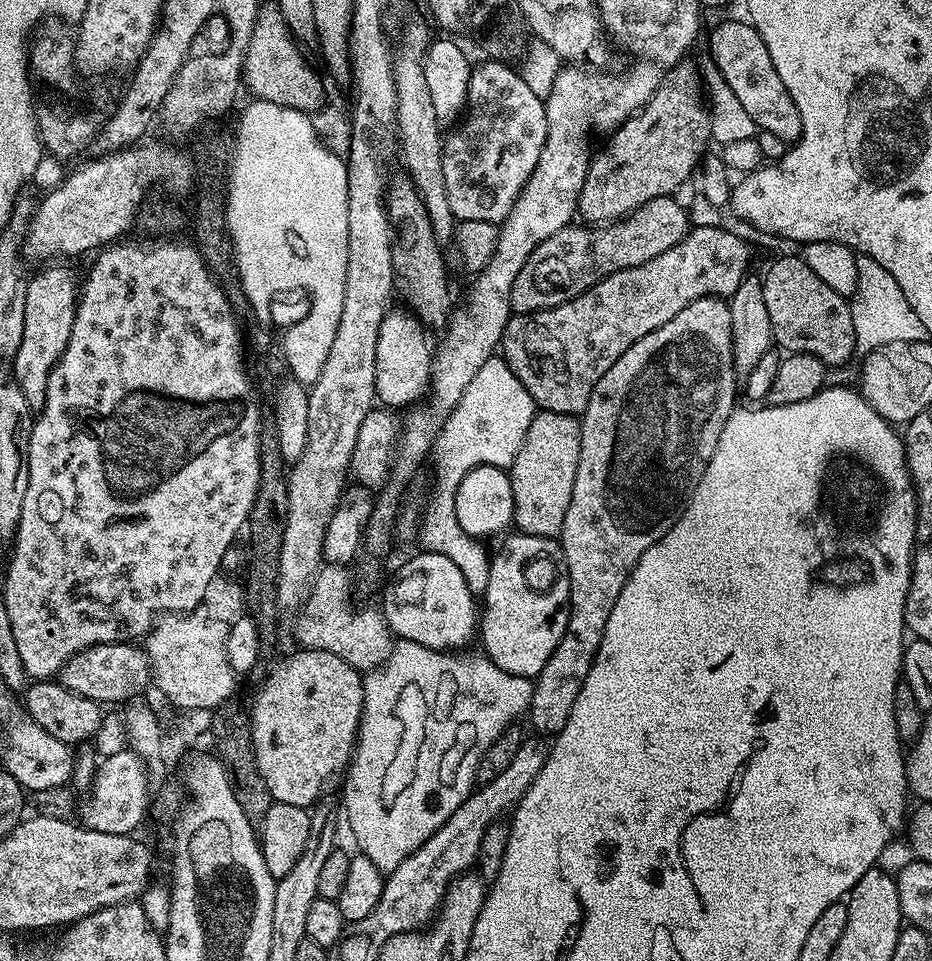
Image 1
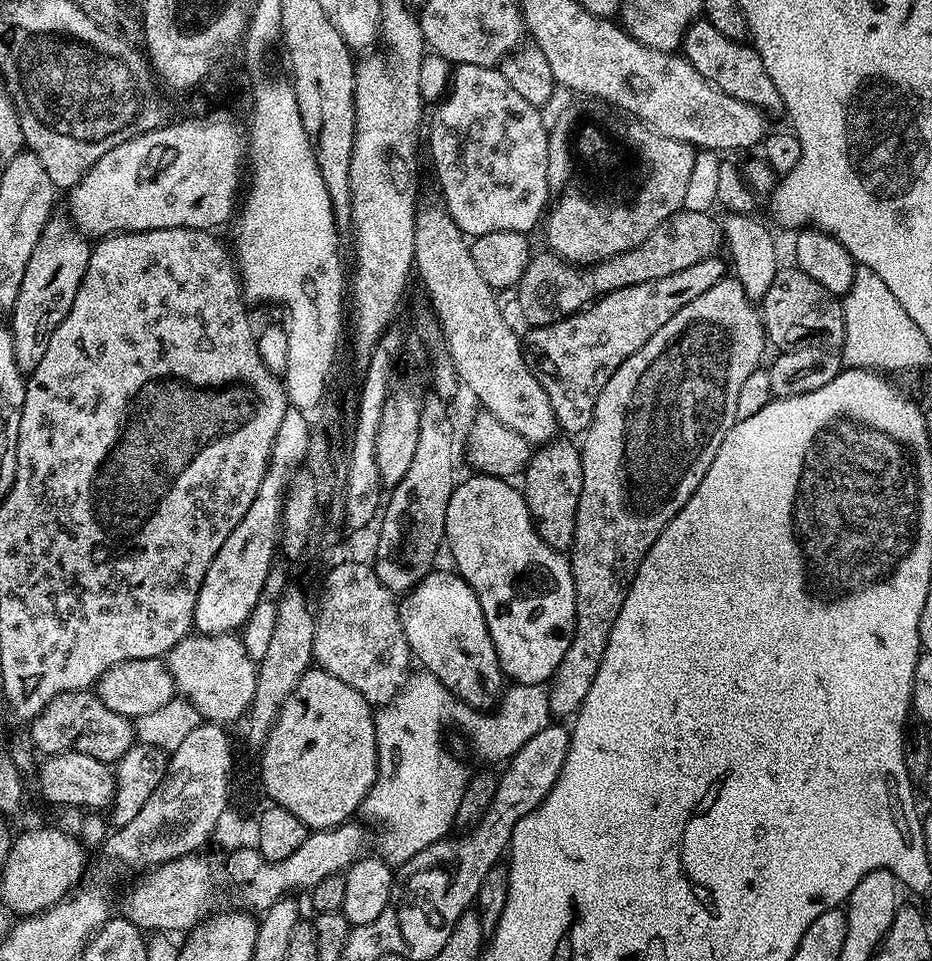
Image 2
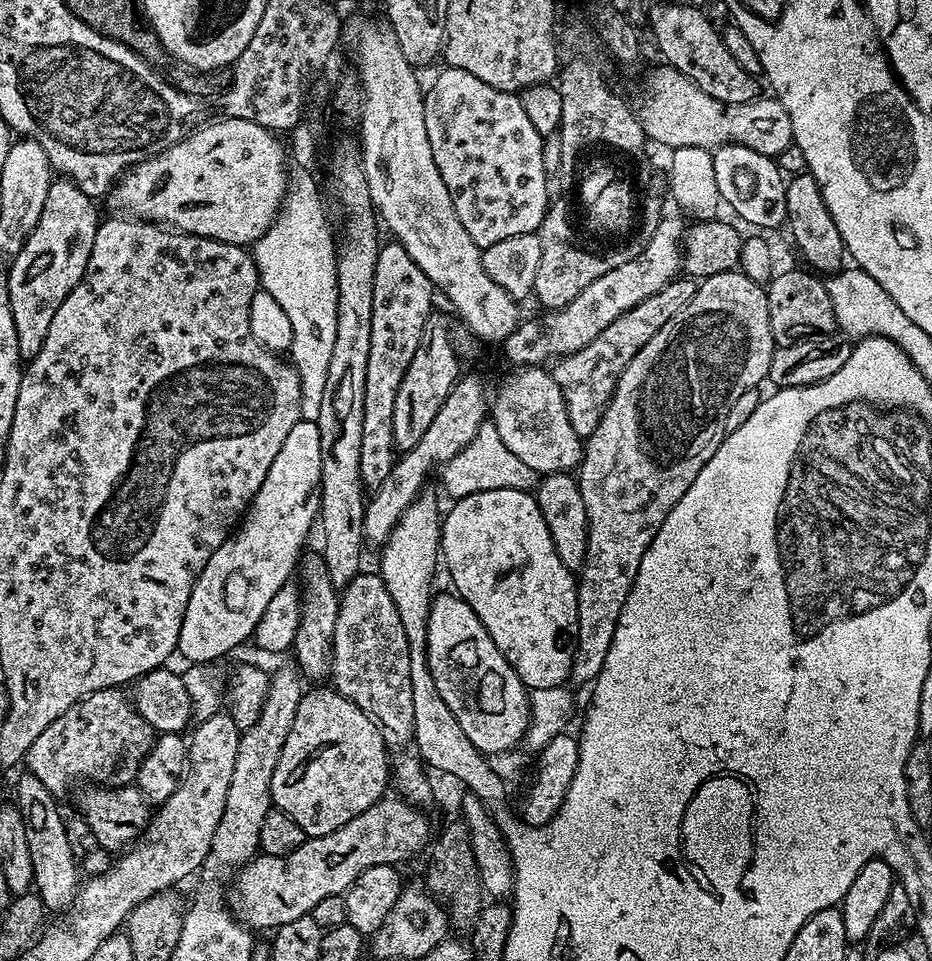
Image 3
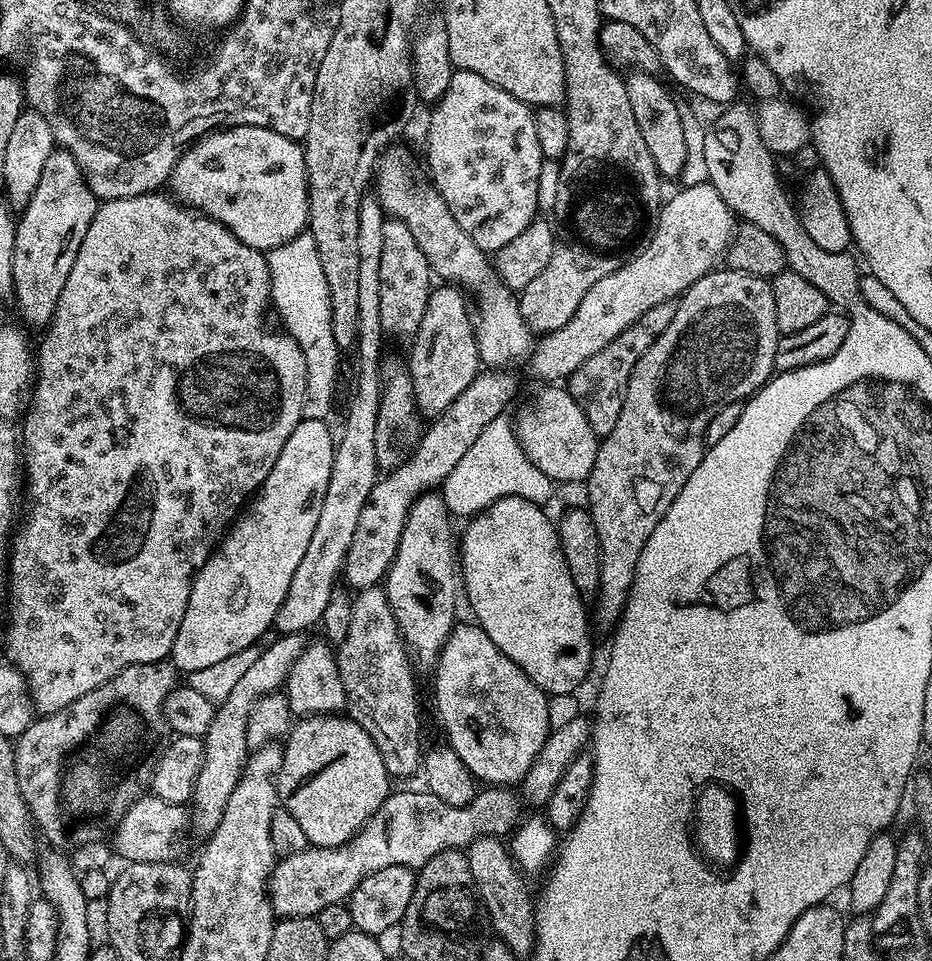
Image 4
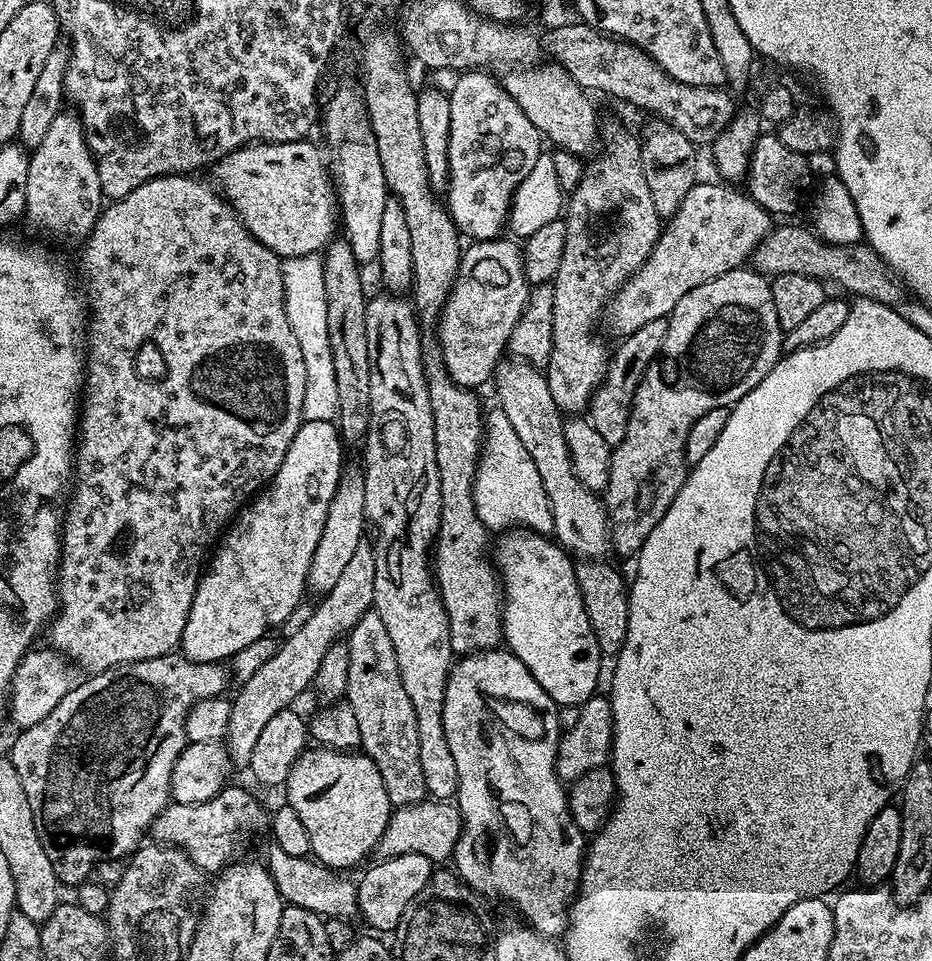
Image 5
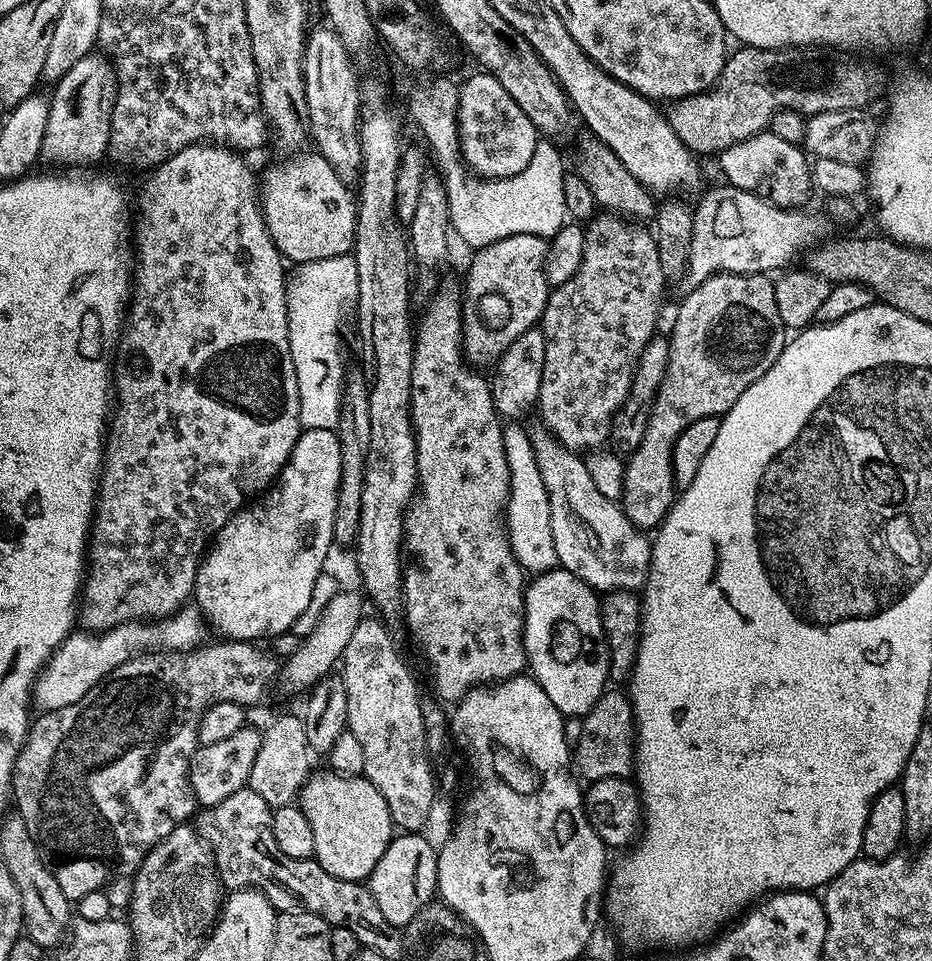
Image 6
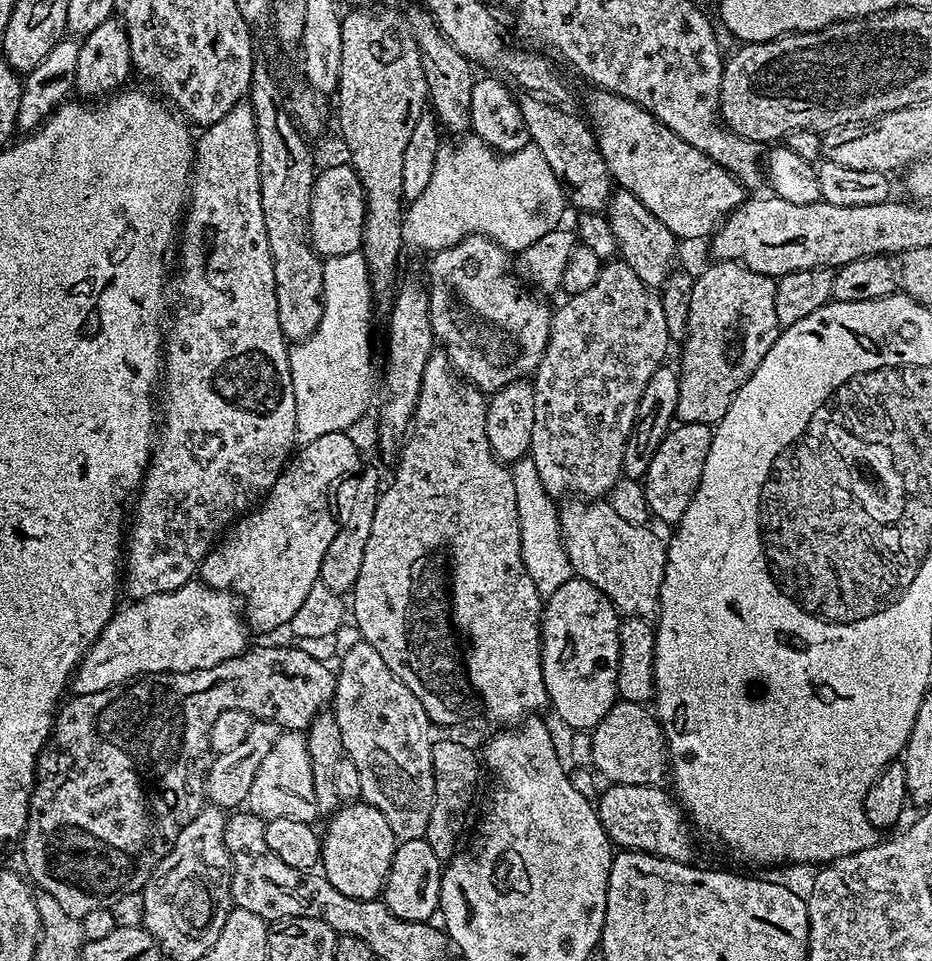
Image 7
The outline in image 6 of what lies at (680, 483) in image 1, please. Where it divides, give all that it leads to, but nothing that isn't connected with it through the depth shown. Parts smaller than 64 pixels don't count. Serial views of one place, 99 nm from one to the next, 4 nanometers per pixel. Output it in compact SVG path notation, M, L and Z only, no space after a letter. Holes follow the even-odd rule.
M721 272L691 289L685 296L688 297L681 302L676 321L672 324L672 336L667 337L670 358L662 386L652 403L646 434L638 450L627 457L624 465L622 507L626 518L630 518L635 528L641 530L659 528L676 501L678 489L674 482L672 451L674 442L678 442L678 434L682 434L690 422L698 422L698 418L723 417L732 409L734 402L742 398L745 390L758 382L770 366L774 366L786 343L786 329L782 318L778 318L778 302L774 302L774 283L767 275L735 276L732 272Z

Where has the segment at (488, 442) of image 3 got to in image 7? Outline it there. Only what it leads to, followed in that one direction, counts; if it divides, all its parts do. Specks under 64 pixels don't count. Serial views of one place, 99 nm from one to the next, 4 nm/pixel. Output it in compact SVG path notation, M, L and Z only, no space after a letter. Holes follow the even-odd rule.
M525 456L512 466L516 479L518 494L518 512L520 524L520 545L522 546L523 561L526 572L533 579L536 591L542 596L552 595L554 590L568 580L573 579L574 573L570 566L569 556L561 542L559 509L555 501L542 486L538 470L530 456Z

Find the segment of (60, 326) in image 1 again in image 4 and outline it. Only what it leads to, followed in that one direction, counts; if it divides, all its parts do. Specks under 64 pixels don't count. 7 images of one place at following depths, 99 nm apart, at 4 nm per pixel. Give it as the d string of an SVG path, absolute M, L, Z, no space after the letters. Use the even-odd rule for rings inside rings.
M57 147L50 158L46 158L42 178L38 178L38 186L34 186L30 202L16 221L14 304L20 307L21 318L30 327L47 329L97 207L97 198L82 174L80 163L66 149Z

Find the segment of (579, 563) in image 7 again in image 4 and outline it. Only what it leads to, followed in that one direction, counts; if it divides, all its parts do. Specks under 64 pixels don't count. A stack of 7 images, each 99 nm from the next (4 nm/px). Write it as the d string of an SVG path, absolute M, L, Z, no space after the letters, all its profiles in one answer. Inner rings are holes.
M385 155L379 161L374 172L374 195L391 219L401 220L406 222L406 226L410 226L410 234L414 234L418 246L422 246L422 254L426 254L433 273L441 281L451 282L453 285L467 290L474 297L474 308L478 313L474 320L476 345L481 365L492 370L504 370L509 367L507 364L512 364L515 360L522 359L523 356L525 359L534 347L534 336L528 331L526 322L522 318L517 293L501 282L486 253L478 247L474 238L470 238L470 234L466 234L466 230L462 230L462 226L458 226L458 222L454 222L454 214L450 214L442 194L438 194L438 190L432 187L427 179L416 180L416 172L412 169L411 158L408 156L387 156Z

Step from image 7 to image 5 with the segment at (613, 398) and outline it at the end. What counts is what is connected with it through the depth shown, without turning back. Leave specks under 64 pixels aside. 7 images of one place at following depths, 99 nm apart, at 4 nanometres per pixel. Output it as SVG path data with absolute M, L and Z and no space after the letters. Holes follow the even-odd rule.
M608 124L602 128L602 148L603 144L604 153L592 165L585 167L581 180L567 197L566 211L562 216L566 226L566 250L562 252L562 262L552 288L554 338L546 375L550 394L554 394L554 402L564 414L583 413L596 388L608 375L610 348L602 341L595 340L592 331L599 320L601 323L608 301L648 261L662 231L662 217L658 210L654 210L650 186L646 186L646 174L640 157L641 141L637 137L635 140L622 125Z

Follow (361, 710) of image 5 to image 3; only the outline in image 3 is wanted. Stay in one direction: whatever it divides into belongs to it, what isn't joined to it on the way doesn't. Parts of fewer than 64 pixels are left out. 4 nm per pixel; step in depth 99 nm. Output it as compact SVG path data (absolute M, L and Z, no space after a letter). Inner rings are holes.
M361 571L339 593L340 609L334 625L331 687L342 693L384 731L384 743L413 743L413 691L410 686L410 650L394 599L375 571Z

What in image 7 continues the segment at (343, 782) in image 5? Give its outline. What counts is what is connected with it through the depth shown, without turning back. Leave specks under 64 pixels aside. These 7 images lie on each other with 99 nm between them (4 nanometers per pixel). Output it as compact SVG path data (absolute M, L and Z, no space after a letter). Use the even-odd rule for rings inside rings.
M363 802L345 803L337 807L327 820L320 842L319 867L323 876L338 894L346 894L346 898L377 899L384 891L398 843L394 830L390 830L390 822L386 822L382 810Z

